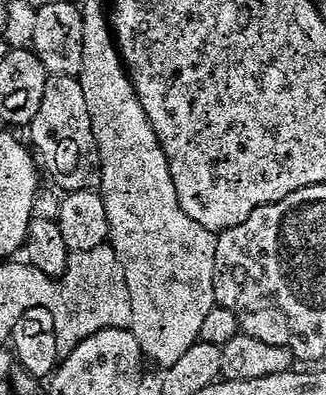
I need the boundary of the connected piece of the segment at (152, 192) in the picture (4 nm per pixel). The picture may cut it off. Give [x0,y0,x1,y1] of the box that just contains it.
[79,16,217,369]

